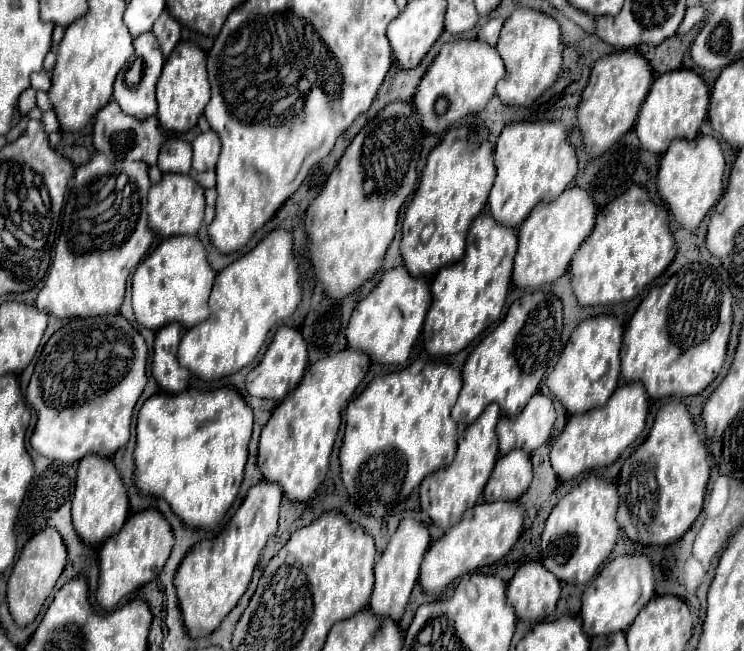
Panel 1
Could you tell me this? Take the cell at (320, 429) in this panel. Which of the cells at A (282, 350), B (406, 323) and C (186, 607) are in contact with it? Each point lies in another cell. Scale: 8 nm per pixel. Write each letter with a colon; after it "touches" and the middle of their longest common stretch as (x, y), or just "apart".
A: touches (296, 386)
B: touches (362, 351)
C: touches (276, 483)

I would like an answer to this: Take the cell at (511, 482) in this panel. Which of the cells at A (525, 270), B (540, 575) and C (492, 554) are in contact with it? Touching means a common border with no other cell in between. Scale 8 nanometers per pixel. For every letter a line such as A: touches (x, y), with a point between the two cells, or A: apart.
A: apart
B: apart
C: touches (500, 500)

